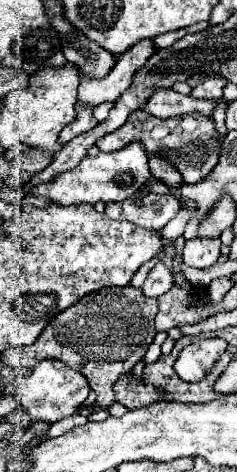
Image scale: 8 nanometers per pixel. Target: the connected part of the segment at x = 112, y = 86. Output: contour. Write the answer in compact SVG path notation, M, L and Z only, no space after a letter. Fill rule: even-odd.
M144 39L130 47L116 65L112 67L112 73L108 73L102 79L92 79L86 75L80 75L78 85L78 101L84 105L100 105L100 103L114 103L132 83L134 73L148 61L148 57L154 53L154 41Z

